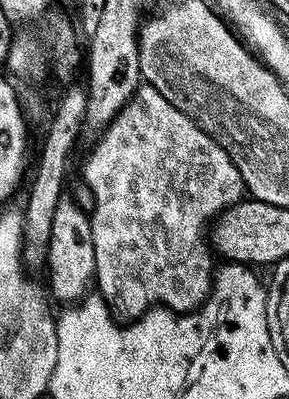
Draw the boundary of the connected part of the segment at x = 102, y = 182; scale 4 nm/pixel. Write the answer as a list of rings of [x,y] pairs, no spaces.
[[[147,83],[141,84],[136,94],[128,100],[128,105],[122,111],[118,111],[118,115],[109,123],[108,128],[99,134],[97,141],[100,142],[93,147],[92,154],[84,161],[82,181],[93,192],[95,203],[90,216],[94,231],[94,263],[96,264],[94,285],[99,296],[104,298],[108,308],[120,319],[135,319],[148,312],[149,309],[157,307],[167,307],[173,309],[175,313],[190,313],[200,308],[208,300],[214,280],[214,268],[212,269],[214,253],[210,248],[208,238],[210,226],[229,205],[237,205],[246,193],[244,180],[238,167],[232,161],[231,153],[209,130],[203,129],[194,118],[187,117],[181,109],[174,107],[174,103],[165,99],[154,86]]]

